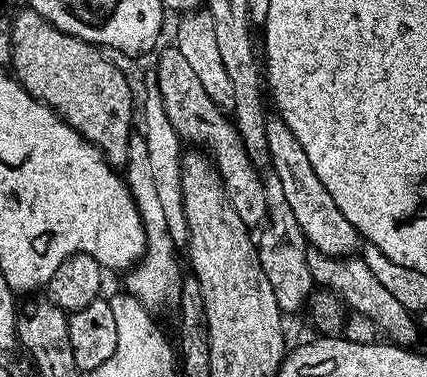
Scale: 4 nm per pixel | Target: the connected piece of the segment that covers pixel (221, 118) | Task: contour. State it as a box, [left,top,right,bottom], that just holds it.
[155,45,265,228]

